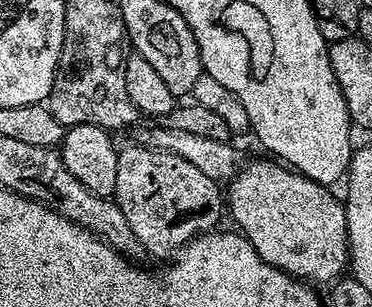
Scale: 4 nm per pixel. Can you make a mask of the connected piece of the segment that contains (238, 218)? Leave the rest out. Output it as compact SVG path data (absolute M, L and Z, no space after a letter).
M259 161L236 174L225 187L225 207L234 226L250 240L259 256L271 267L294 275L311 285L336 282L348 270L347 218L345 206L330 186L313 181L279 161Z

